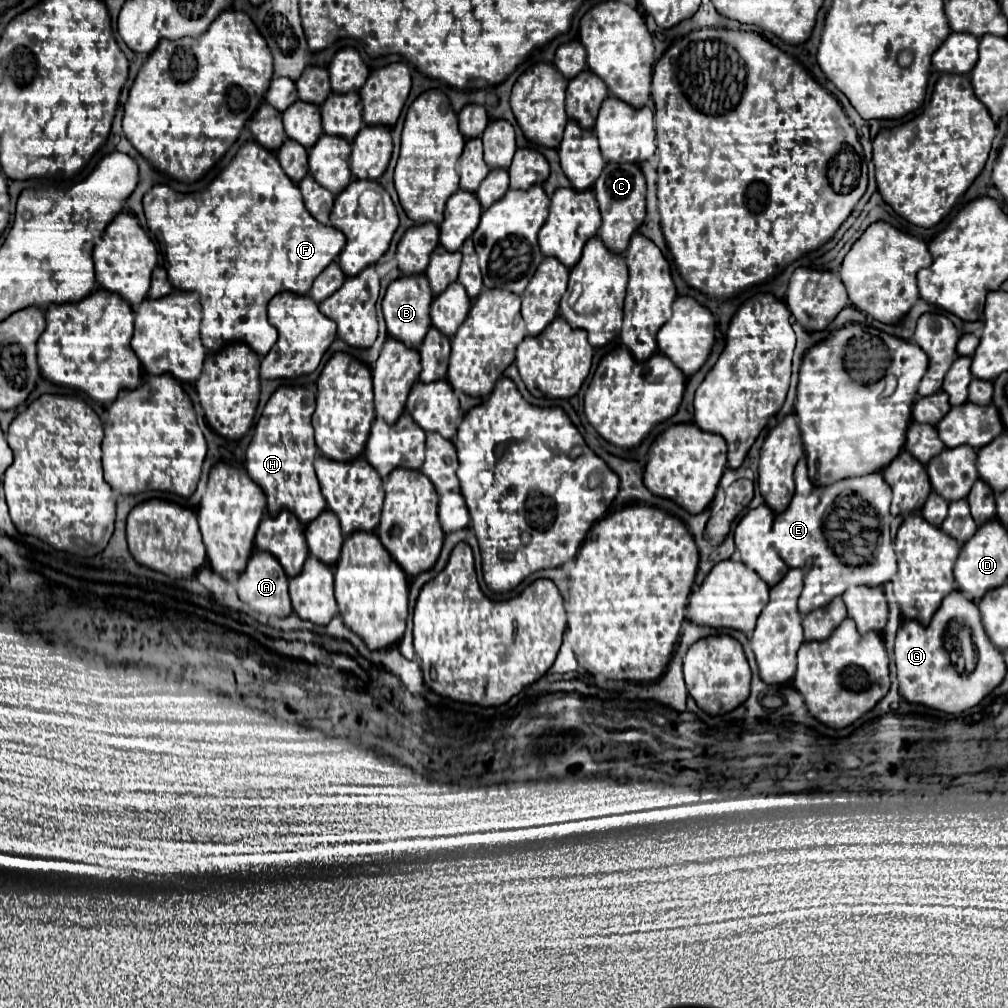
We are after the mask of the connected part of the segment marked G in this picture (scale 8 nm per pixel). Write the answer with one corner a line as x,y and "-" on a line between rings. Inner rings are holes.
954,590
944,598
934,614
934,622
924,628
916,620
906,620
897,631
894,644
894,659
898,668
900,694
914,704
924,704
934,710
942,710
948,714
960,714
972,706
976,706
984,696
988,696
1004,678
1006,664
1002,652
988,640
978,606
962,596
962,592
-
950,620
956,620
972,630
972,642
978,650
978,666
972,674
959,674
950,662
949,652
944,648
944,630

